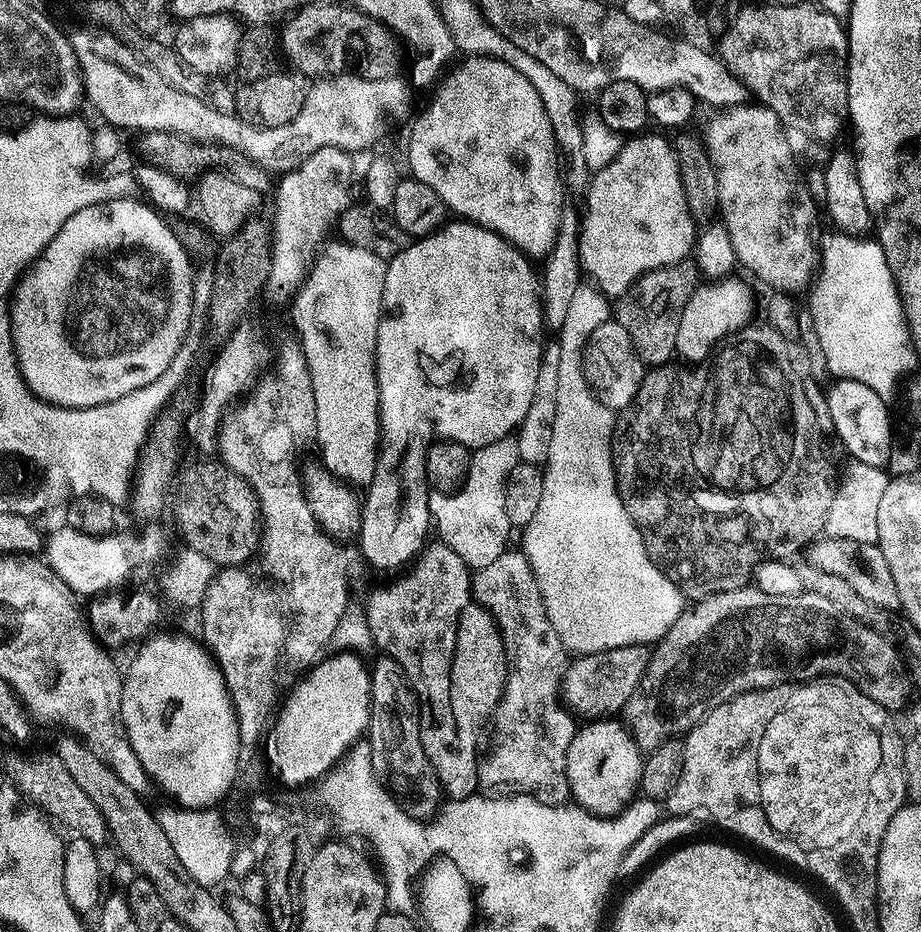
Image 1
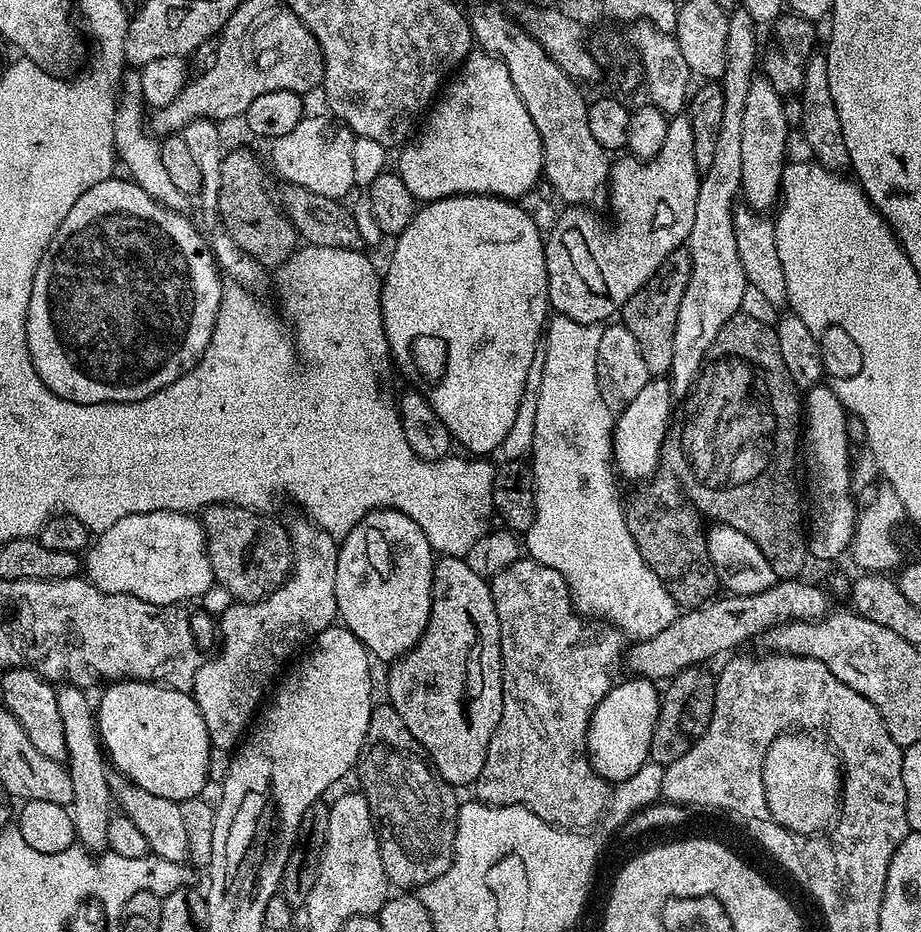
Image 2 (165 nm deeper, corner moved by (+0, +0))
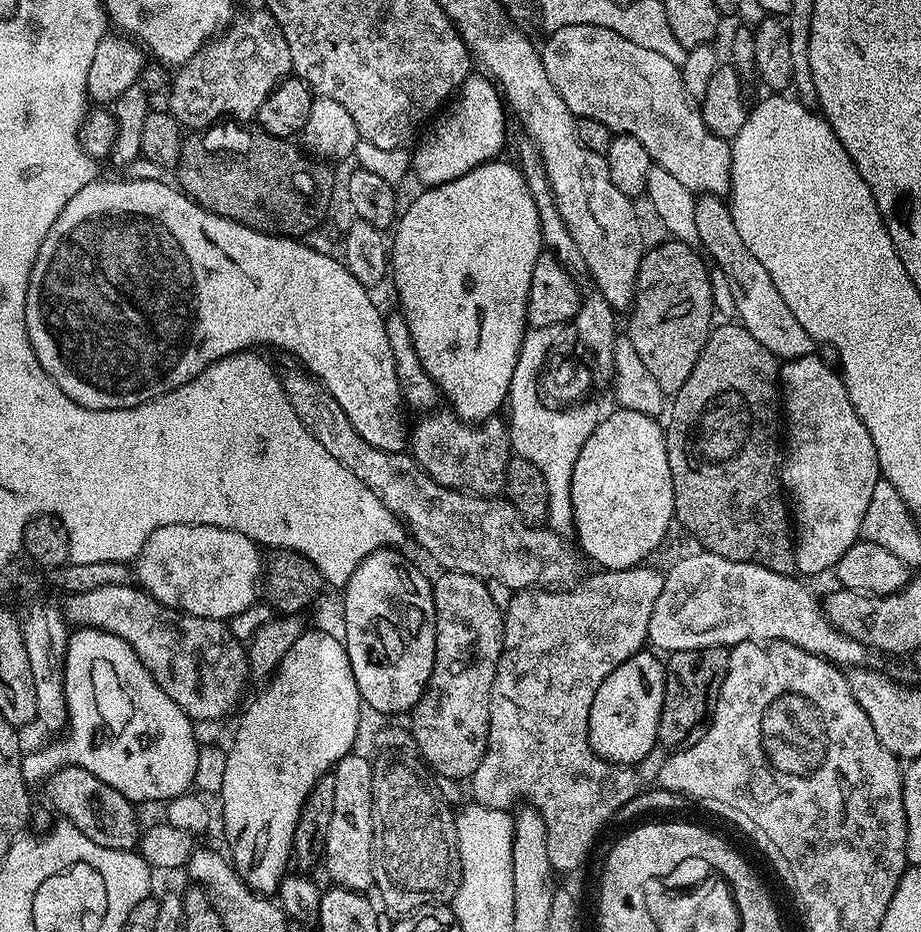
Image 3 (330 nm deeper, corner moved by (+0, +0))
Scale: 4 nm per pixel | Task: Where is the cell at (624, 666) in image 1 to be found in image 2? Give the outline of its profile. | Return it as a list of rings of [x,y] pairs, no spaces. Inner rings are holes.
[[[800,578],[780,580],[762,593],[750,596],[724,594],[707,604],[681,611],[666,630],[649,640],[637,640],[627,649],[626,664],[628,660],[628,668],[632,671],[629,673],[636,678],[667,682],[682,670],[703,665],[708,662],[704,660],[712,660],[755,636],[756,639],[763,637],[768,629],[779,624],[788,624],[792,620],[823,620],[830,612],[829,593],[823,587],[815,588],[802,581]]]

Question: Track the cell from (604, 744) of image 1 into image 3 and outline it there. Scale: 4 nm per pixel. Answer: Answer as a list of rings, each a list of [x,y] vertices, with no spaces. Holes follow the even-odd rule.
[[[648,650],[636,652],[622,666],[618,666],[598,686],[590,706],[588,737],[594,754],[615,764],[639,766],[642,758],[657,747],[658,722],[664,701],[664,664],[659,655]]]

